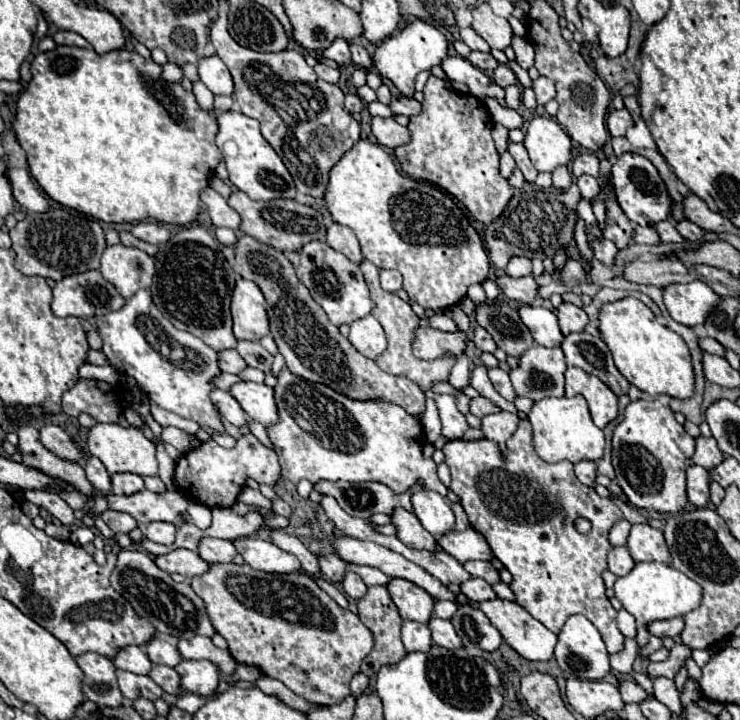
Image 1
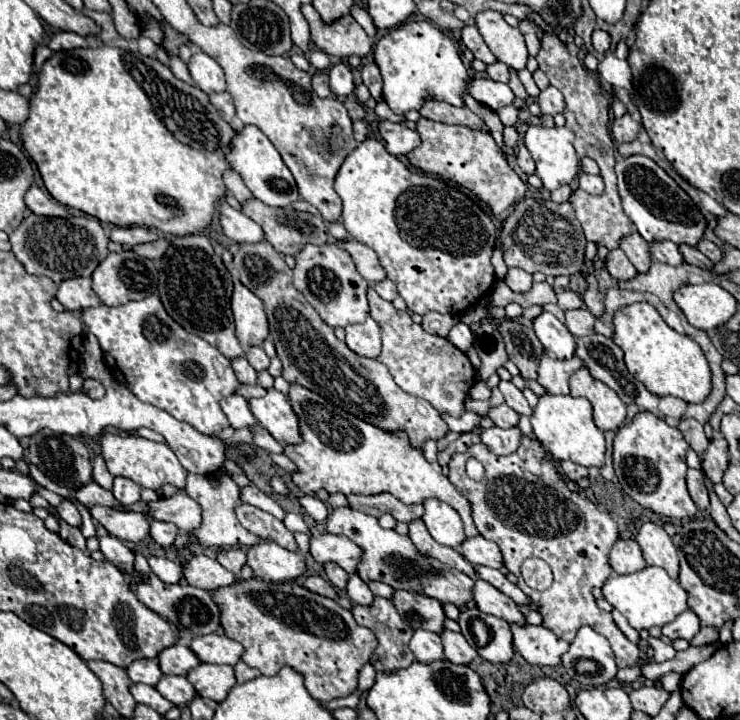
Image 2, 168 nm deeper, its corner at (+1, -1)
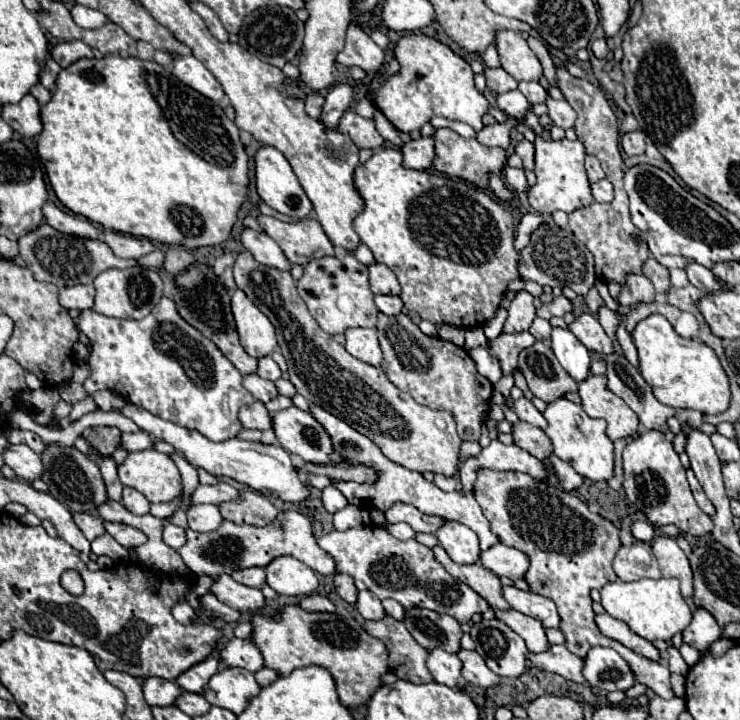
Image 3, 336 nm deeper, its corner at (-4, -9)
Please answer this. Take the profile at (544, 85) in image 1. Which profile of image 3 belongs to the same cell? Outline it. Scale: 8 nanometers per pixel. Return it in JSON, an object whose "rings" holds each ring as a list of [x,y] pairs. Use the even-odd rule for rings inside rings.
{"rings":[[[548,98],[548,100],[546,100],[546,106],[548,106],[550,118],[554,120],[556,126],[560,126],[560,128],[564,128],[564,130],[568,130],[568,128],[574,126],[574,122],[576,122],[576,112],[574,112],[574,108],[572,108],[566,100]]]}

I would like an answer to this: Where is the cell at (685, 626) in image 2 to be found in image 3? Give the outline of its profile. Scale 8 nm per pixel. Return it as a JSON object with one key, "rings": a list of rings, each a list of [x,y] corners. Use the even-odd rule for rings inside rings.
{"rings":[[[698,608],[692,616],[692,622],[684,630],[684,642],[696,650],[704,650],[720,638],[722,638],[722,626],[714,620],[714,616],[708,610]]]}

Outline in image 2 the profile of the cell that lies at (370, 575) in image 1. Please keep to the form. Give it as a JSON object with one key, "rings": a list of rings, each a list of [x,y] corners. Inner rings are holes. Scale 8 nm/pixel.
{"rings":[[[369,582],[367,586],[371,588],[371,592],[373,592],[375,596],[383,596],[383,598],[391,598],[393,592],[395,592],[395,590],[393,590],[389,584],[385,584],[385,582]]]}

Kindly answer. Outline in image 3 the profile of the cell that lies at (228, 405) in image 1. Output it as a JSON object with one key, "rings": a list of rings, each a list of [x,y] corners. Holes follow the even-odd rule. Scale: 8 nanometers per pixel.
{"rings":[[[252,402],[244,406],[238,416],[242,418],[244,428],[258,428],[258,430],[270,430],[272,428],[272,416],[266,410],[262,402]]]}

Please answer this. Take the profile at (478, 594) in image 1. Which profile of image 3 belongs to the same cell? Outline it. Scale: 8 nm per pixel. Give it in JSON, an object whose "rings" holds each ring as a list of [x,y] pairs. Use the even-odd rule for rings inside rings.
{"rings":[[[496,610],[496,616],[498,616],[498,620],[508,624],[516,634],[520,634],[524,638],[524,642],[532,654],[546,652],[550,648],[550,642],[546,638],[546,632],[544,632],[544,626],[540,620],[530,618],[516,610],[508,610],[508,612]]]}

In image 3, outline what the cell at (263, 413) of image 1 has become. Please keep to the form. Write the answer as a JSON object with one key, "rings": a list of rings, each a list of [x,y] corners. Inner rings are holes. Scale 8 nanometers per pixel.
{"rings":[[[292,406],[274,414],[274,432],[284,450],[298,454],[306,462],[320,466],[336,466],[344,462],[334,450],[328,432],[310,412]]]}

